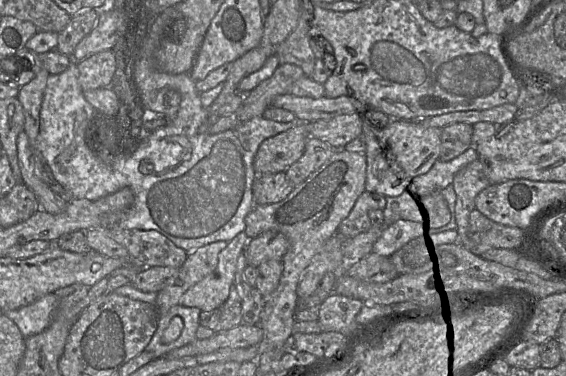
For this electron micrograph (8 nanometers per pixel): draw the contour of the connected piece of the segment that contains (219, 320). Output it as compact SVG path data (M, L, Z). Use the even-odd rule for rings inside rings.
M235 284L231 286L229 297L220 307L201 311L200 325L214 332L229 330L242 323L242 300Z

